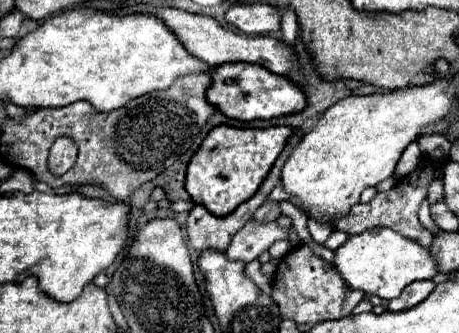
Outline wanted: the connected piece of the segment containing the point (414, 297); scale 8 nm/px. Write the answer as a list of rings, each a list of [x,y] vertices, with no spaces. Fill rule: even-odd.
[[[421,280],[421,282],[413,282],[409,284],[409,288],[405,288],[405,292],[401,292],[401,296],[397,300],[389,302],[389,310],[391,312],[401,312],[407,308],[417,306],[419,302],[423,302],[431,292],[433,292],[435,284],[431,280]]]

